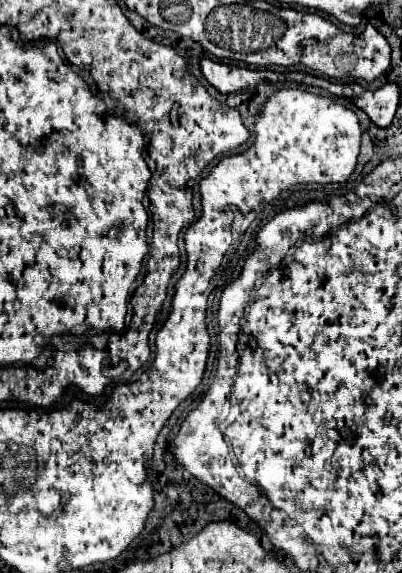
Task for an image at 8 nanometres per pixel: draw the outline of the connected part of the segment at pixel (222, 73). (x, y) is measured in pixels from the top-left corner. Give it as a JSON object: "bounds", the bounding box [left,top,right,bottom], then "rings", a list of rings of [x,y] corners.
{"bounds":[201,59,255,93],"rings":[[[209,59],[201,61],[201,71],[209,85],[213,85],[219,93],[241,93],[241,91],[251,91],[255,87],[253,70],[237,65],[225,65],[225,63],[215,63]]]}

